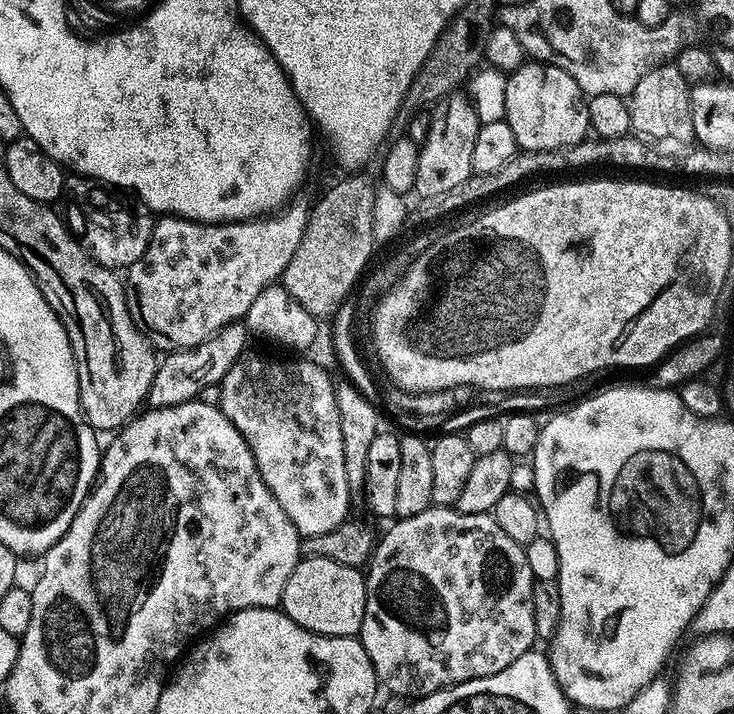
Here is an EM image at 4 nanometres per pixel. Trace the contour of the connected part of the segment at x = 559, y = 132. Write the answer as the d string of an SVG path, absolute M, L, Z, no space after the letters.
M525 62L517 72L509 72L506 76L506 110L504 119L510 130L514 130L517 149L525 152L553 152L559 148L573 148L589 135L588 100L584 91L574 82L566 70L553 64Z

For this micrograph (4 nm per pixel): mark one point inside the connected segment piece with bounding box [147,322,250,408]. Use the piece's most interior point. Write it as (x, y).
(180, 376)

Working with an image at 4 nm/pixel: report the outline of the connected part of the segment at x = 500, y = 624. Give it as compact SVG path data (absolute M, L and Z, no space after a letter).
M433 506L427 508L422 514L411 516L405 520L397 519L396 525L379 538L370 557L370 567L366 572L366 610L362 618L360 644L366 650L370 662L376 671L376 679L384 684L396 696L408 696L407 698L419 698L429 696L440 688L450 688L454 684L461 684L467 680L486 678L490 674L498 674L533 647L532 640L537 639L535 630L533 595L534 577L528 559L524 553L525 545L514 542L510 534L505 534L502 526L489 513L462 514L452 506Z

